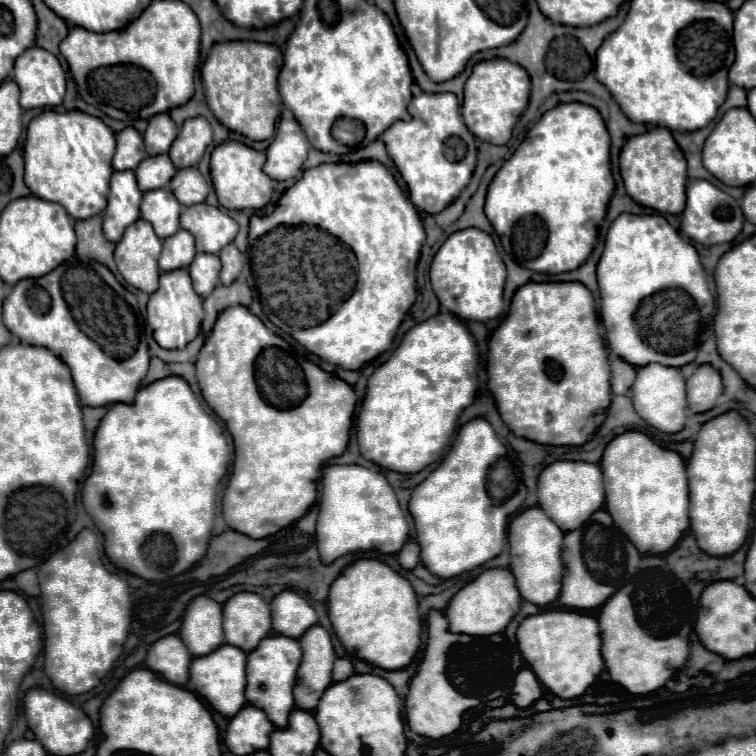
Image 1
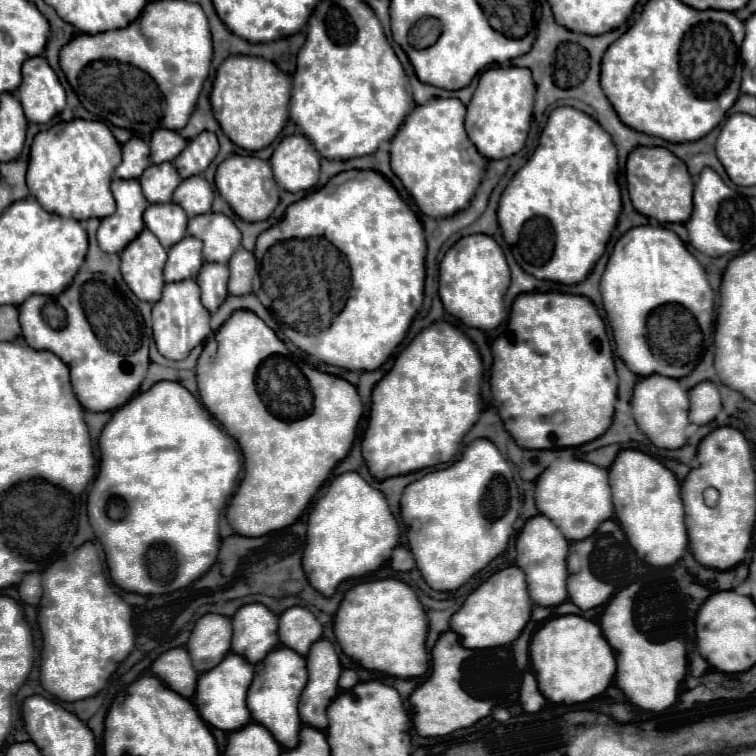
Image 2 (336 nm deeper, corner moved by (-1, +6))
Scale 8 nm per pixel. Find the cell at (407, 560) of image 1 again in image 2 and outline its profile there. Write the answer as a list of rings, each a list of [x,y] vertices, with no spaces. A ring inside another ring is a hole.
[[[395,547],[393,557],[391,557],[391,567],[395,571],[411,571],[415,567],[415,559],[409,553],[407,547]]]

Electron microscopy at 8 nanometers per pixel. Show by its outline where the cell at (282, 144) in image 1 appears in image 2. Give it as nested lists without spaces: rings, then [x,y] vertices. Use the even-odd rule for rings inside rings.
[[[305,135],[285,137],[271,157],[277,185],[291,193],[311,191],[319,181],[319,159]]]

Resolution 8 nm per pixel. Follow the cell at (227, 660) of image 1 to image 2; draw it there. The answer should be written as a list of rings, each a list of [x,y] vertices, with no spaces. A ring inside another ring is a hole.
[[[229,653],[213,671],[207,671],[205,675],[199,677],[193,703],[205,723],[229,733],[229,731],[237,731],[237,729],[245,727],[245,723],[251,721],[245,697],[247,697],[247,689],[253,681],[253,671],[255,671],[255,667],[249,661],[241,659],[239,655]]]

